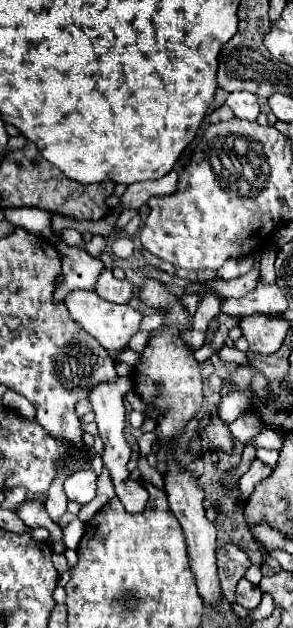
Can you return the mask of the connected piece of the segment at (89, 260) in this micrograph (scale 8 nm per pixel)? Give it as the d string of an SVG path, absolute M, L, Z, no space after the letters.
M55 239L57 251L61 251L63 259L63 275L65 281L55 291L55 301L67 297L67 293L75 289L95 289L95 283L103 271L103 263L97 257L91 257L85 249L67 247L59 239Z

